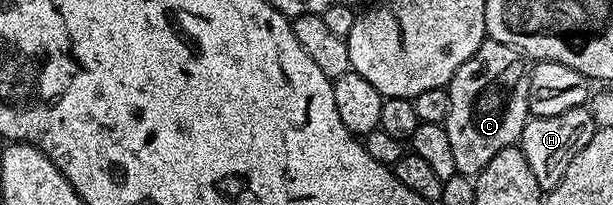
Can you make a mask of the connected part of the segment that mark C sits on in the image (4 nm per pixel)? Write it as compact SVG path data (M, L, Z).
M492 38L483 41L480 49L456 69L448 84L450 104L444 126L459 175L478 176L500 149L521 140L524 125L531 118L529 84L530 67L522 52Z

